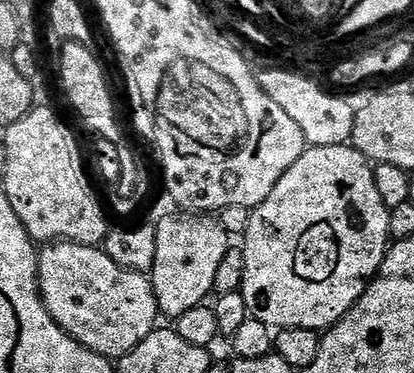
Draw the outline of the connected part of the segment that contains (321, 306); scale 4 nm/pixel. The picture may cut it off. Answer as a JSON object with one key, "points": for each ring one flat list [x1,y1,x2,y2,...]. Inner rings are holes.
{"points":[[350,144,320,146,319,148,307,147,306,153,287,170,284,178,280,178,280,182,276,182,276,190,272,190,272,194,268,196,266,201,250,213,248,230,244,237,244,243,241,245,242,256,245,258,241,294,251,317,264,322,271,330,299,328,321,333,323,330,329,330,333,324,339,324,358,305,358,300,365,294,366,287,377,276,380,266,388,258,388,249,392,243,388,230,389,217,390,209,384,206,383,200,380,199,380,193,376,190,376,178,371,161,367,160,364,154,357,152]]}

